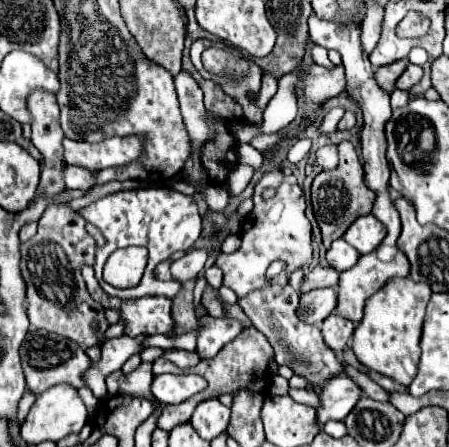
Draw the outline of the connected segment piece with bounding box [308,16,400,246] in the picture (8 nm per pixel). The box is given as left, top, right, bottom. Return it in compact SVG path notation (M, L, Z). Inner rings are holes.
M312 16L308 20L308 28L310 28L310 40L314 44L320 44L328 50L336 50L342 56L342 64L346 68L346 76L348 76L348 88L346 92L360 104L362 114L364 114L364 130L362 130L362 156L364 156L364 170L366 170L366 186L376 194L376 202L372 208L372 214L388 228L386 238L382 240L384 246L394 246L398 236L400 236L400 216L394 208L394 202L390 198L390 186L388 186L388 178L390 178L390 168L388 168L388 160L386 160L386 138L384 138L384 124L390 116L390 94L382 92L382 88L378 88L376 80L374 80L374 68L368 60L368 56L362 52L362 44L360 44L360 28L354 26L340 26L334 22L326 22L320 20L316 16Z

